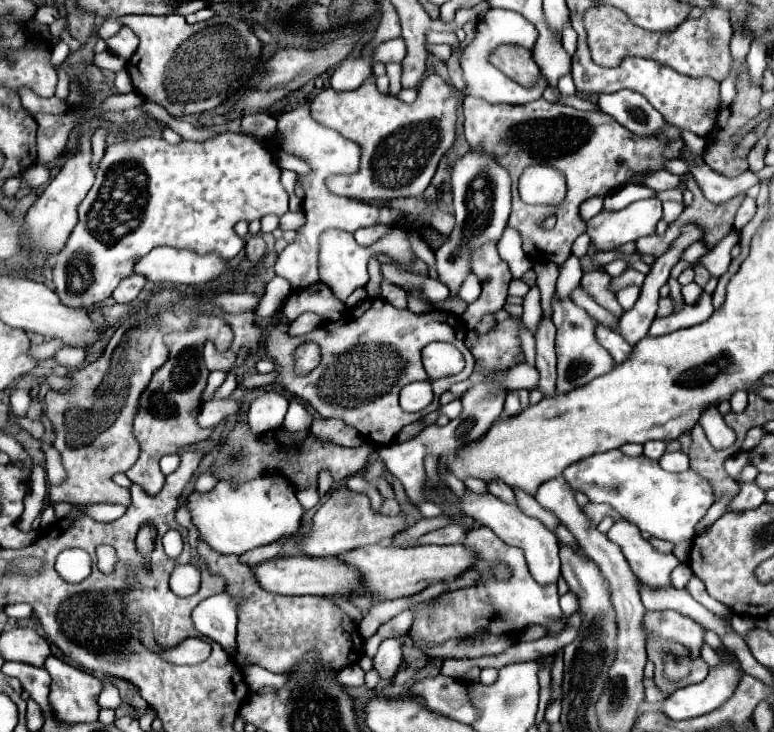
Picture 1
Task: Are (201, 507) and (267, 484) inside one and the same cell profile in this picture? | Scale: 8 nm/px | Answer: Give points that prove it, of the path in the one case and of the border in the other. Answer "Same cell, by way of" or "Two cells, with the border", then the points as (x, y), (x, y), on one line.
Same cell, by way of (236, 505)

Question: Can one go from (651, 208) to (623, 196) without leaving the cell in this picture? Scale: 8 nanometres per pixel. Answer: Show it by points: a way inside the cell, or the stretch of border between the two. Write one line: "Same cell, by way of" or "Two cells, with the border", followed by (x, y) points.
Two cells, with the border (602, 210), (606, 212), (611, 212), (614, 210), (618, 211), (624, 209), (625, 207), (627, 207), (627, 205), (630, 205), (635, 201), (655, 197)

